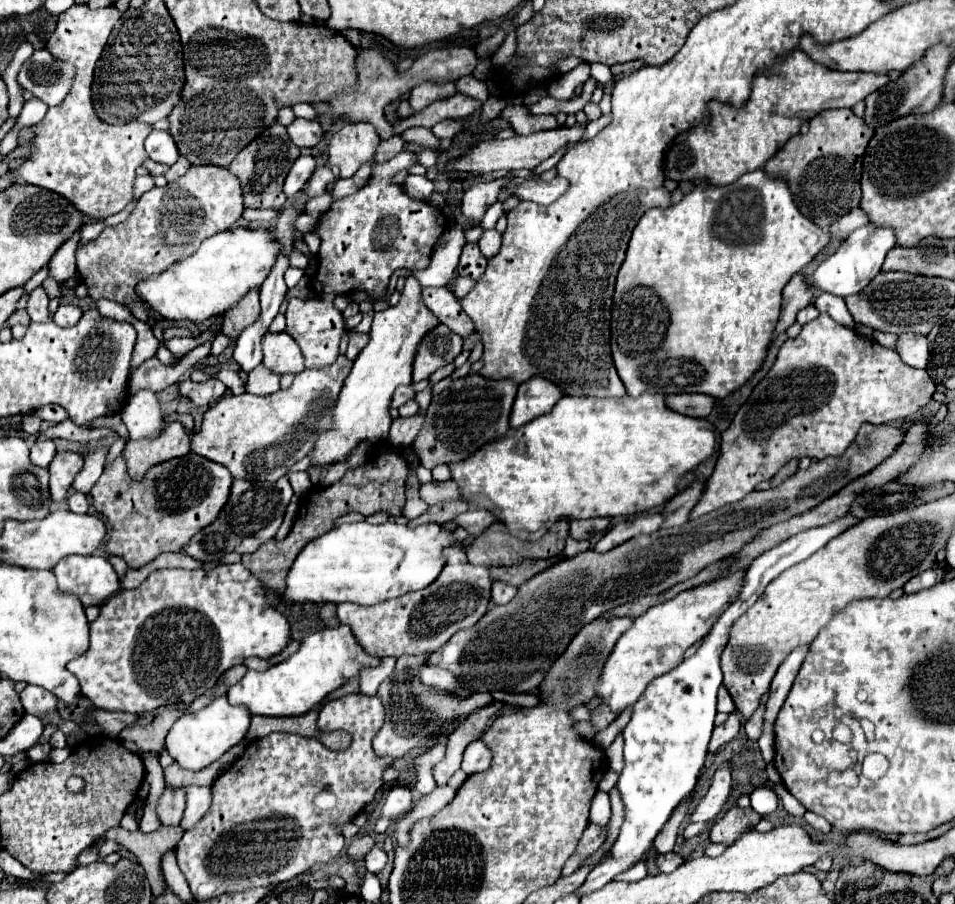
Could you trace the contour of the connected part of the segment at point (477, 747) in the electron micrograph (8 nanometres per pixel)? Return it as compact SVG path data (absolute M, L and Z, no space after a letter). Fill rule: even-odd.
M474 740L466 746L464 750L464 760L462 760L462 770L466 774L474 774L480 770L486 770L490 766L490 750L480 742Z

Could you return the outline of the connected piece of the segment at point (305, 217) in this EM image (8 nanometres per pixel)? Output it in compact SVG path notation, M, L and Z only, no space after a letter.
M302 214L302 216L298 216L298 220L296 220L294 226L298 228L298 232L306 234L306 232L312 232L316 228L316 224L318 224L318 218L314 218L310 214Z

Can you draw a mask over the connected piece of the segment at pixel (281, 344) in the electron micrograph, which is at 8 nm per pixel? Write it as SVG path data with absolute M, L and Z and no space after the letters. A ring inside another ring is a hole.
M282 332L282 334L266 334L262 338L264 360L262 364L272 370L274 374L300 374L304 370L304 356L296 340Z

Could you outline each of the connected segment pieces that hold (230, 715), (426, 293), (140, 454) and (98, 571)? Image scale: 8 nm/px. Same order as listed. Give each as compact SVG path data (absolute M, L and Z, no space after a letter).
M218 696L210 706L180 716L166 736L166 746L172 758L190 770L202 770L216 762L224 752L236 746L250 728L250 710L244 706L232 706L226 696Z
M442 286L442 288L424 288L422 298L424 298L424 304L432 310L432 314L442 324L446 324L452 332L456 332L464 340L474 334L474 330L476 330L474 322L462 310L460 302L456 300L456 296L446 286Z
M172 422L154 440L128 440L122 452L132 480L142 480L148 468L186 456L190 452L190 434L180 422Z
M66 556L54 566L52 572L58 580L58 590L74 594L82 606L100 606L106 598L120 590L120 578L116 576L112 564L102 556Z

